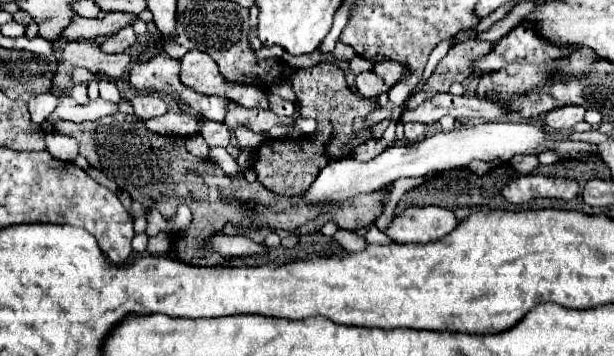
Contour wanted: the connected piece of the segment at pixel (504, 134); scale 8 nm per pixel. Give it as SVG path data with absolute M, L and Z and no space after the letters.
M490 122L476 126L462 126L450 132L438 132L428 136L416 144L394 144L376 158L368 162L360 162L356 158L344 158L326 164L318 178L308 186L302 194L308 204L320 202L340 202L346 198L354 198L354 194L368 194L374 190L382 190L388 182L396 182L402 176L424 176L430 170L448 170L468 166L472 160L504 160L508 162L516 154L540 154L546 150L558 152L562 158L588 158L596 154L596 144L588 142L546 142L544 130L532 124L516 124L516 122Z

